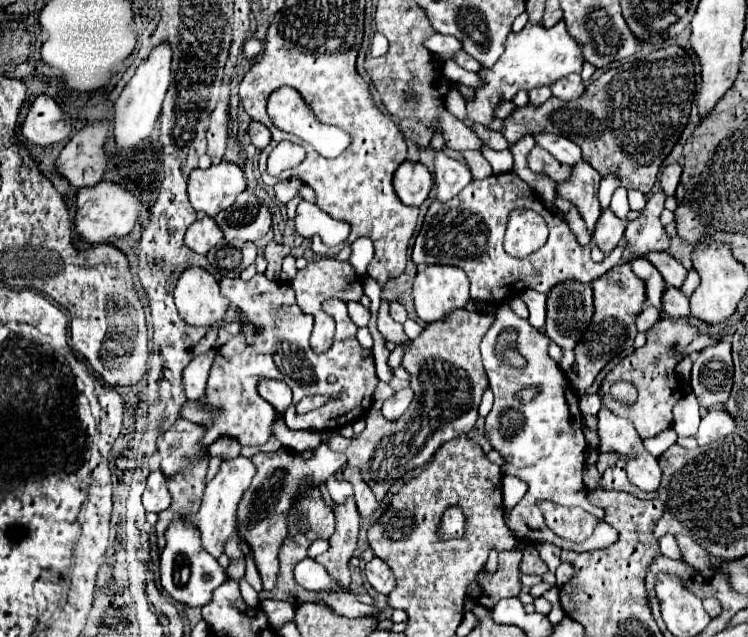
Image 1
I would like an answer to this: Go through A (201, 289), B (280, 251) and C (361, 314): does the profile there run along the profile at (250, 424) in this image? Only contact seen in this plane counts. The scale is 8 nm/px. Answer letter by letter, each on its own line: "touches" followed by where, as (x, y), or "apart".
A: touches (223, 294)
B: touches (270, 278)
C: touches (349, 316)

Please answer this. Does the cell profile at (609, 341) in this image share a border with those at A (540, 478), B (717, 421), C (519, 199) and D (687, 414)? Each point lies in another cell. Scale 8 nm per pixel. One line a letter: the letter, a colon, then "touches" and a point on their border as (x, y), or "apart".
A: touches (574, 390)
B: apart
C: touches (606, 271)
D: apart

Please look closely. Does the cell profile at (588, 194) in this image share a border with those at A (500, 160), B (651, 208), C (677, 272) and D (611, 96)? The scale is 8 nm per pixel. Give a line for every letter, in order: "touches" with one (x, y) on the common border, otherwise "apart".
A: apart
B: apart
C: apart
D: touches (592, 167)

